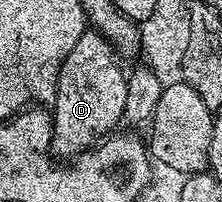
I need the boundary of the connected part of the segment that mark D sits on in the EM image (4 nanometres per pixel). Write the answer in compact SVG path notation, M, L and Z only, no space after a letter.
M85 29L74 49L66 53L56 78L56 97L50 107L52 116L52 155L75 157L104 142L124 119L128 75L120 68L116 48L91 29Z

